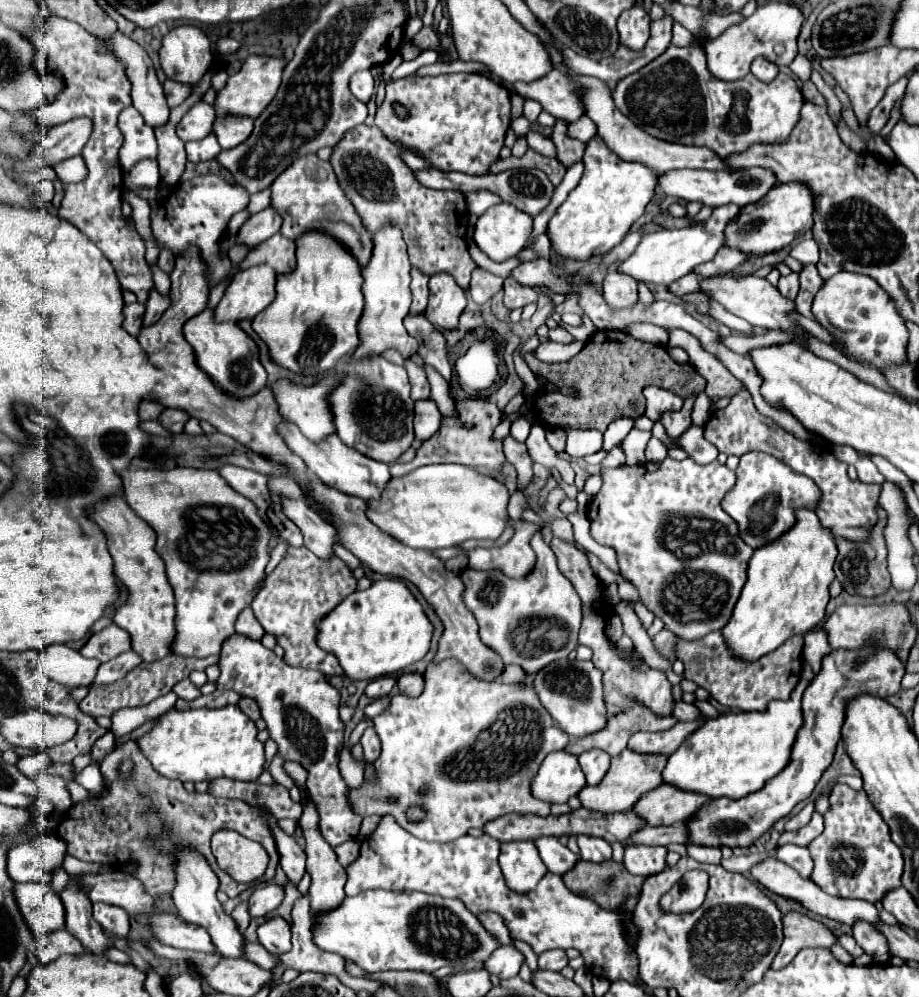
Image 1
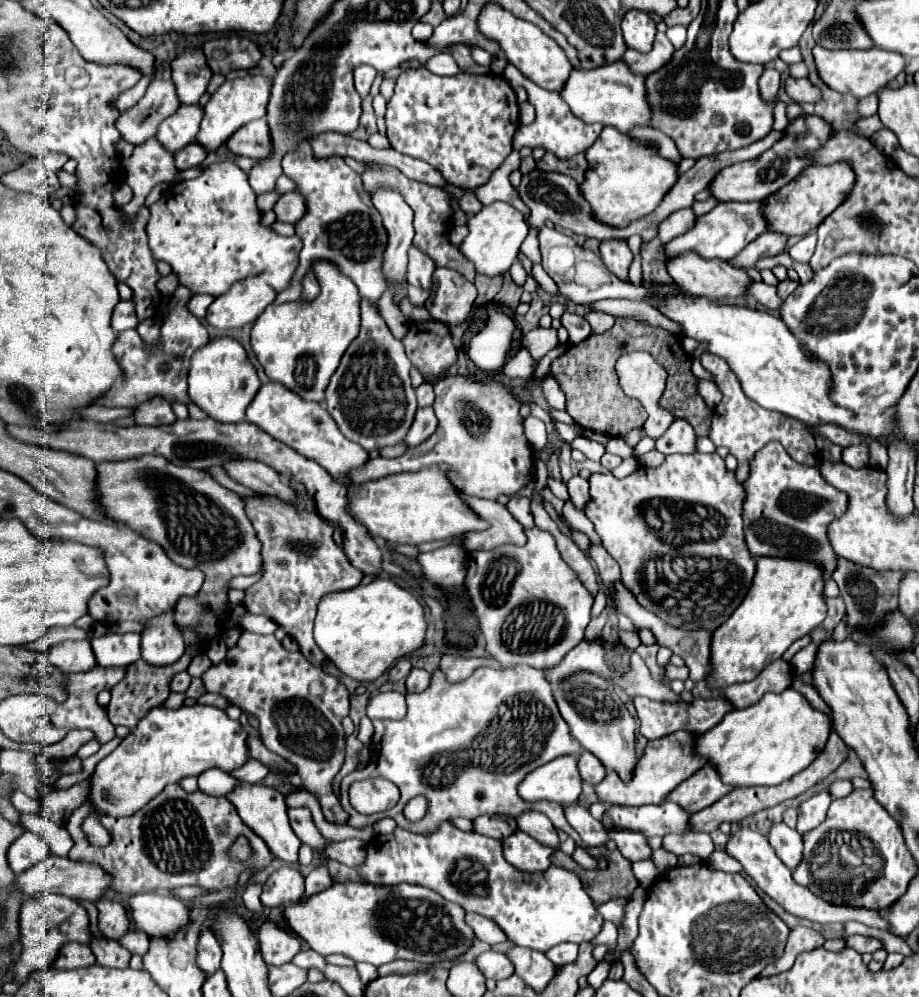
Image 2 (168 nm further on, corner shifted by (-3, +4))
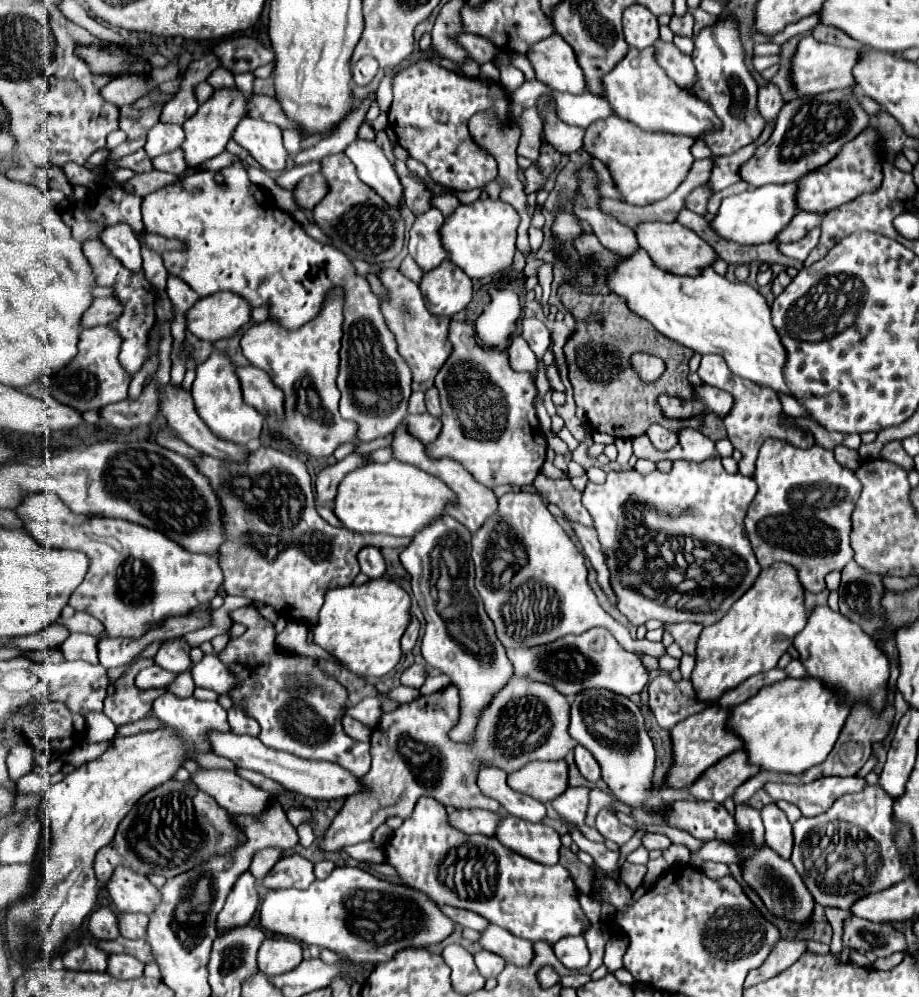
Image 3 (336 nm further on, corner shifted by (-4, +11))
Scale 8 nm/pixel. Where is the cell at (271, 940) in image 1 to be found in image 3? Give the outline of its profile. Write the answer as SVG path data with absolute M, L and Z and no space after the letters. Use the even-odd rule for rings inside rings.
M274 936L264 938L258 950L258 968L268 976L284 974L302 962L302 944L296 940Z

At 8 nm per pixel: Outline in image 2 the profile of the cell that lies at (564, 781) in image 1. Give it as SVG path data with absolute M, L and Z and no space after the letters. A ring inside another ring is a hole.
M565 755L543 767L537 767L519 783L517 793L527 803L545 799L559 805L573 805L581 795L577 757Z

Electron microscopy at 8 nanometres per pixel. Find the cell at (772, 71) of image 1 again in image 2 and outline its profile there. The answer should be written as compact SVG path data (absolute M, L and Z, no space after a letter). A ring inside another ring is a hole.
M765 69L761 79L759 79L759 87L761 87L761 97L767 101L775 101L777 99L777 91L779 91L779 73L775 69Z

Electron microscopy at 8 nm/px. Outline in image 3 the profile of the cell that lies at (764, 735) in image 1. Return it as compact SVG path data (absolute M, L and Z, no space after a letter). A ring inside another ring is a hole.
M784 678L776 684L764 686L756 696L748 698L740 706L734 706L726 728L734 736L738 736L744 742L744 750L748 754L748 764L754 764L762 770L772 772L788 772L788 774L800 774L820 762L826 760L830 750L834 748L840 728L844 726L846 716L850 710L840 702L840 698L830 692L820 680L816 678Z

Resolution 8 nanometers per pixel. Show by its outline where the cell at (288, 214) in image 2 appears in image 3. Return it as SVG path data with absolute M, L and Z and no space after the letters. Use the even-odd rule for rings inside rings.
M314 174L314 176L306 176L298 182L298 186L292 190L294 194L294 202L304 208L304 210L312 210L328 192L328 186L322 178L322 174Z

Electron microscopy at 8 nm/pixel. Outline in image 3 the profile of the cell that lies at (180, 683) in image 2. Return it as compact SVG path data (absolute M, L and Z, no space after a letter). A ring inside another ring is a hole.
M150 666L150 668L144 668L138 676L136 676L136 686L142 688L142 690L148 690L148 688L166 688L170 682L176 680L176 672L168 672L160 666Z

